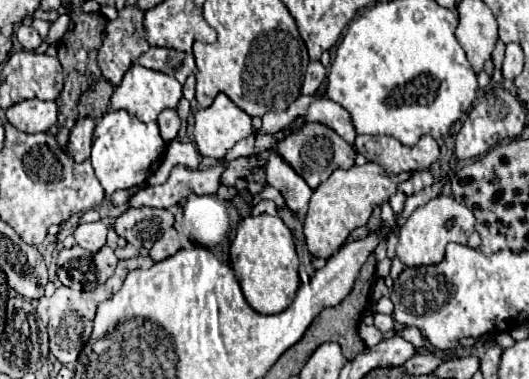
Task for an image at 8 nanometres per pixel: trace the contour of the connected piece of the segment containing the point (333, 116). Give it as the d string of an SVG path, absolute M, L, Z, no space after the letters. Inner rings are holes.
M321 97L317 101L313 101L307 109L305 115L301 115L303 121L315 121L315 123L323 123L331 129L335 129L347 143L353 145L355 141L355 127L353 127L353 121L351 121L351 113L347 113L347 109L343 109L339 103L327 99L327 97Z

